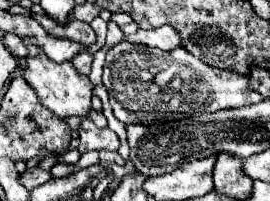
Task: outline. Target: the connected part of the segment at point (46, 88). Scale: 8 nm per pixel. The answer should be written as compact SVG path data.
M23 38L23 42L29 48L29 56L25 58L23 78L35 90L41 104L59 118L67 118L67 116L81 116L83 118L83 116L87 116L91 110L91 96L93 96L93 84L89 82L89 78L81 76L73 68L71 62L63 62L63 64L51 62L49 58L45 58L45 52L41 52L41 48L37 48L29 42L29 38Z

